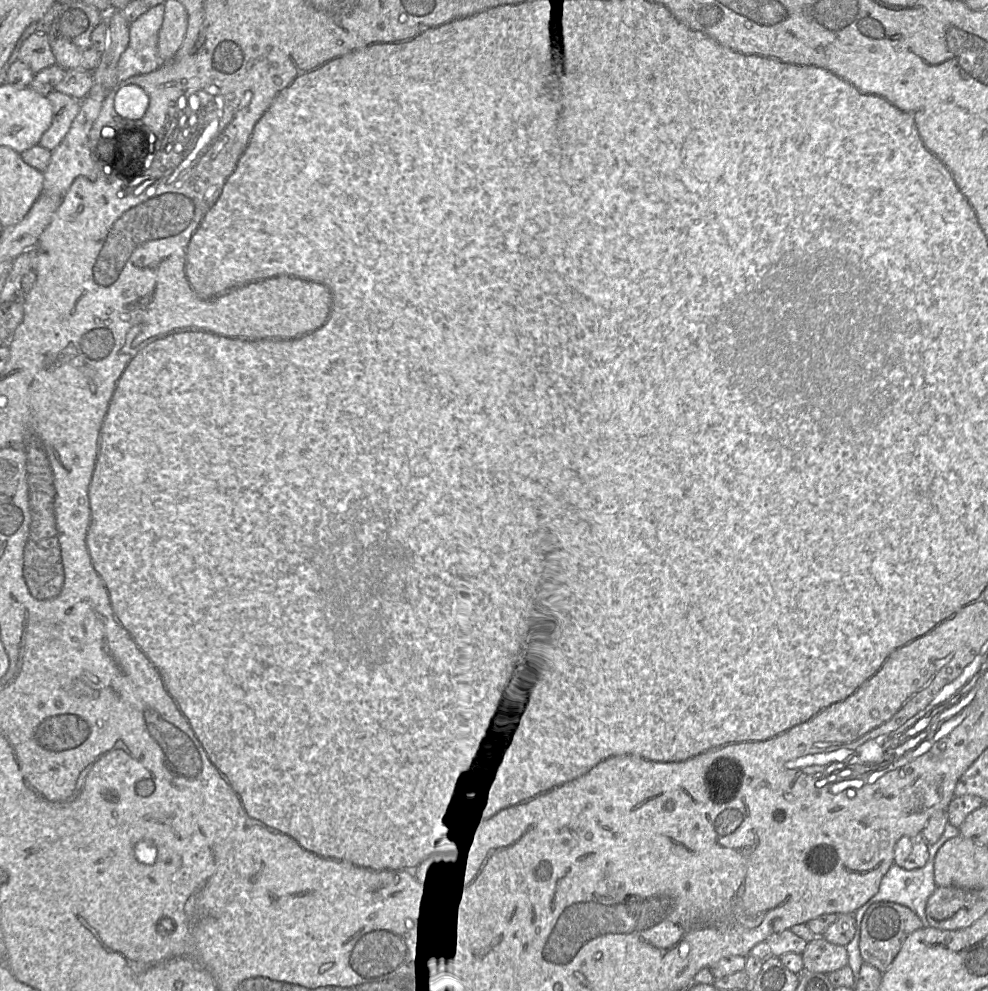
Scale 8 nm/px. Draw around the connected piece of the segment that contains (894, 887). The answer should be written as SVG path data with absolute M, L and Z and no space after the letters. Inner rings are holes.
M949 823L945 827L942 836L937 842L928 846L929 857L924 867L914 870L906 870L892 864L887 873L881 880L879 890L876 895L869 899L863 906L861 906L853 915L855 918L856 926L860 927L861 920L866 910L874 903L878 902L893 902L903 905L912 910L921 920L923 927L930 927L926 918L925 908L928 898L933 894L937 885L934 880L934 860L938 850L949 839L954 838L960 834L960 830L957 827L950 825Z

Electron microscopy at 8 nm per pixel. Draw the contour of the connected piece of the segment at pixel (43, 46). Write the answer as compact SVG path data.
M34 32L22 43L18 59L25 63L33 73L56 64L47 33Z

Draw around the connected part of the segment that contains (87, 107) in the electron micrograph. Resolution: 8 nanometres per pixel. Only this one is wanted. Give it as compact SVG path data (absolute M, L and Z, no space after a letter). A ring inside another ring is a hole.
M93 85L88 95L81 100L81 109L73 120L71 127L62 142L51 151L51 158L45 171L43 192L48 195L55 195L60 198L68 191L73 181L84 176L91 181L98 178L101 168L101 160L88 143L88 135L97 119L103 101L110 90L105 90L101 86Z

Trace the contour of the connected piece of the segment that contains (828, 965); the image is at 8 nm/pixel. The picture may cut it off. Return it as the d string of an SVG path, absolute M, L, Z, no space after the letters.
M823 937L809 942L801 955L804 971L828 974L848 965L846 946L832 944Z

